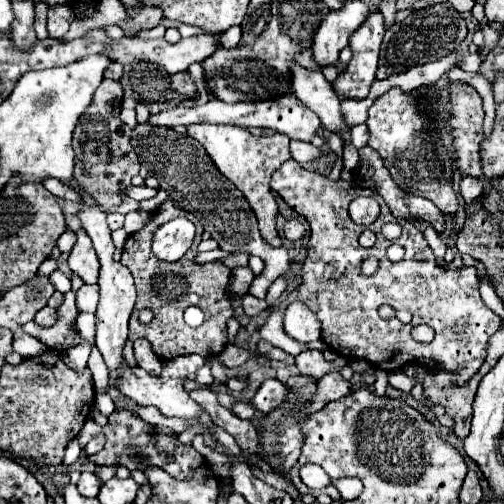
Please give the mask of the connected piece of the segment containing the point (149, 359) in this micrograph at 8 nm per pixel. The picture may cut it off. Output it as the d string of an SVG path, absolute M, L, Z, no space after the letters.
M136 340L136 342L134 342L134 356L136 356L138 366L144 368L146 372L150 372L150 374L162 372L162 362L154 356L154 352L152 352L152 348L150 348L150 342L146 342L146 340Z

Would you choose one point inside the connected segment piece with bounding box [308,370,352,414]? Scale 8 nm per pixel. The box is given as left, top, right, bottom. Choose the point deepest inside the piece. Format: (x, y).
(333, 386)

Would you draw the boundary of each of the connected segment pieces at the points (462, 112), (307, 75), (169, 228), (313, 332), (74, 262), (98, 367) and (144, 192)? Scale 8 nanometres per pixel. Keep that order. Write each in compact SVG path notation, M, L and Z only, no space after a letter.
M452 82L450 102L452 102L452 118L448 124L454 134L458 168L462 174L478 178L482 176L480 156L478 156L478 144L484 136L482 98L472 86L464 82Z
M294 64L292 92L304 106L308 106L310 110L314 110L318 114L318 118L322 120L322 126L330 134L336 134L344 142L344 152L342 152L344 172L354 172L354 168L358 166L358 150L352 144L350 128L344 122L340 98L334 94L332 84L324 78L324 74L320 70L310 72L310 70L302 68L300 64Z
M174 218L154 232L152 252L166 262L176 262L192 246L196 228L188 218Z
M294 300L284 314L284 332L298 340L298 342L314 342L320 340L320 324L318 318L314 316L314 312L310 312L310 308L302 302L302 300Z
M82 228L76 232L76 244L68 256L68 264L70 270L84 280L84 284L96 284L100 262L94 252L94 246L90 244L90 238Z
M95 344L92 349L92 356L90 356L90 371L92 372L96 394L107 393L109 388L109 371L107 366L104 366L102 355L98 352Z
M132 186L130 190L128 190L130 194L130 198L134 198L136 202L138 200L144 200L144 198L152 198L152 196L156 196L158 194L158 188L148 188L148 186Z

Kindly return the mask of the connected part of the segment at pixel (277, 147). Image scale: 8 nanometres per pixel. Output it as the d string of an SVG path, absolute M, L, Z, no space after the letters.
M194 124L188 126L188 134L196 138L208 152L208 156L214 160L218 170L244 194L248 204L252 206L258 222L260 232L272 246L280 246L280 234L276 230L276 200L270 188L270 176L282 164L290 158L288 142L290 138L286 134L272 134L272 136L252 136L246 128L240 126L212 126L212 124Z

